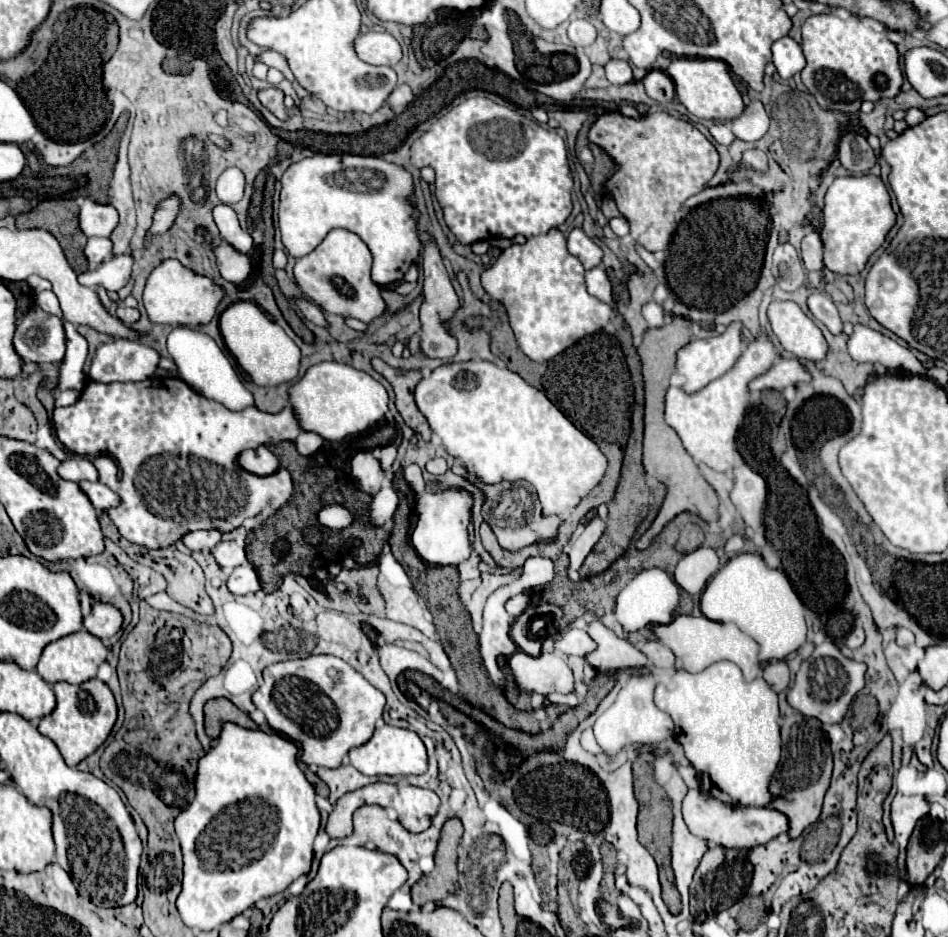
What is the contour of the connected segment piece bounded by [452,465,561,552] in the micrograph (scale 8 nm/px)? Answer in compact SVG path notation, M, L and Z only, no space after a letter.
M454 465L452 471L470 482L476 484L479 490L485 494L485 502L481 508L481 514L485 518L485 522L491 526L491 530L495 532L499 546L505 550L519 550L523 546L529 546L533 542L539 540L547 540L547 538L555 538L557 528L561 524L561 520L557 516L541 516L541 506L535 494L535 488L527 482L499 482L497 484L478 484L475 479L467 472L462 465Z

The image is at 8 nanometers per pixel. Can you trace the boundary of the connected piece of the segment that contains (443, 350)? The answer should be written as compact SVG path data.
M429 240L423 244L423 272L425 272L425 284L423 284L423 306L421 306L421 350L431 358L453 358L457 354L457 340L447 330L447 320L455 314L459 308L459 296L453 290L453 284L449 280L449 274L443 264L441 250L437 242Z

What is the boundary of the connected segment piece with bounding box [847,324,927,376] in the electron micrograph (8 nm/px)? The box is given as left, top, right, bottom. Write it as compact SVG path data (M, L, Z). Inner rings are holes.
M855 324L853 334L847 340L847 350L857 362L881 364L889 370L907 370L917 376L923 376L927 372L909 348L899 346L895 340L863 324Z

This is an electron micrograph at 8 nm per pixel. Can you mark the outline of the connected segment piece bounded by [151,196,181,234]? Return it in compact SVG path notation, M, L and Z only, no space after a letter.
M171 196L171 198L163 200L163 202L159 204L157 212L155 212L155 222L153 222L151 232L161 234L161 232L169 230L171 224L173 224L173 220L175 220L175 216L177 216L177 212L179 212L179 206L181 206L181 204L179 204L179 198L177 198L177 196Z

